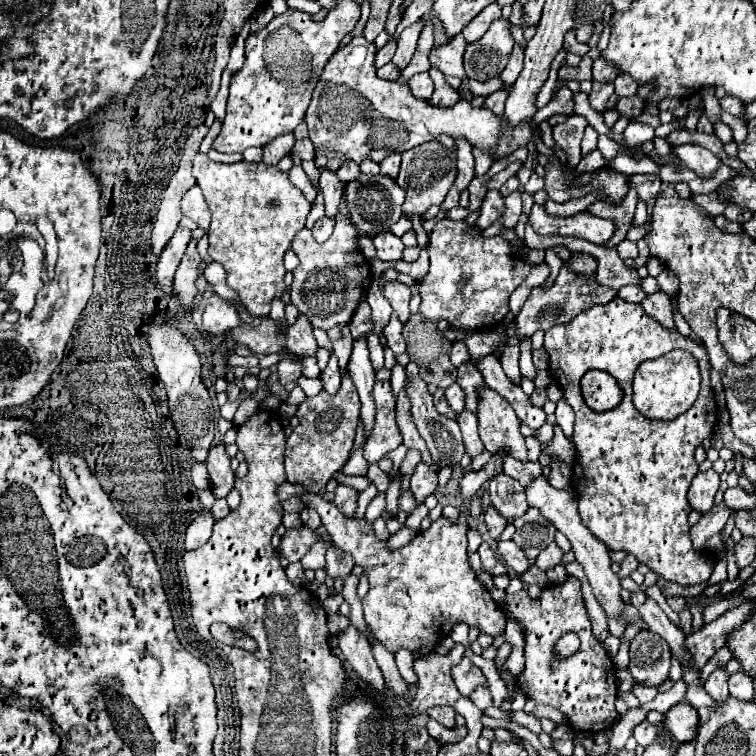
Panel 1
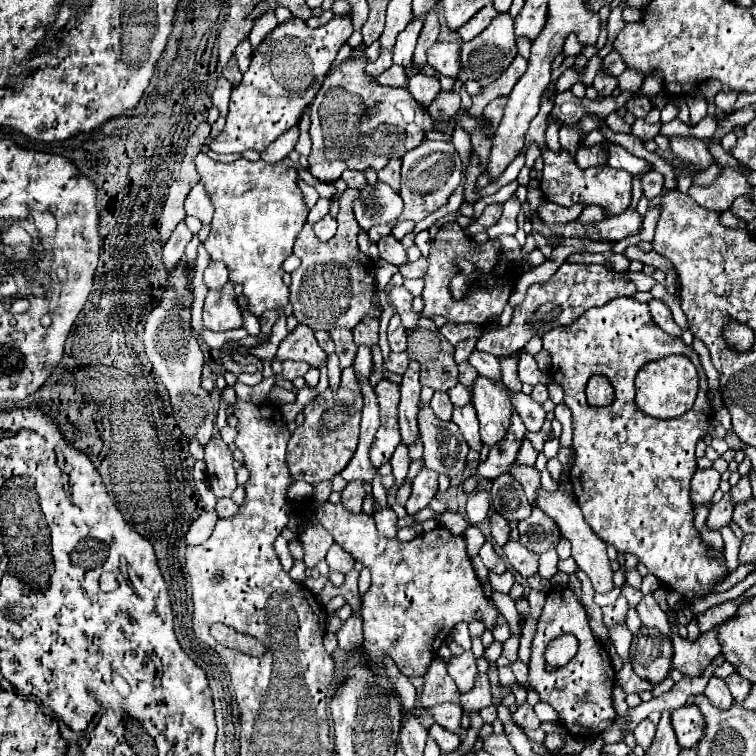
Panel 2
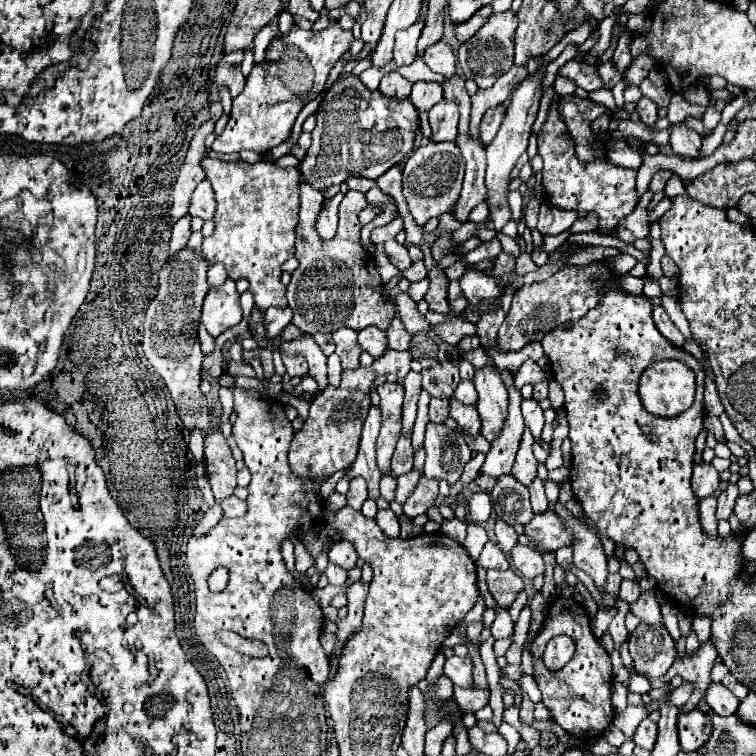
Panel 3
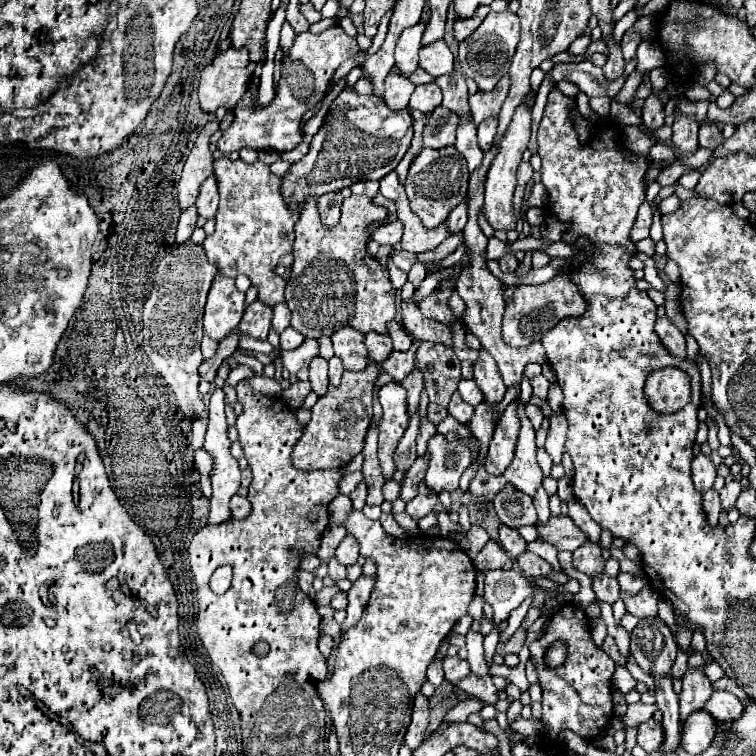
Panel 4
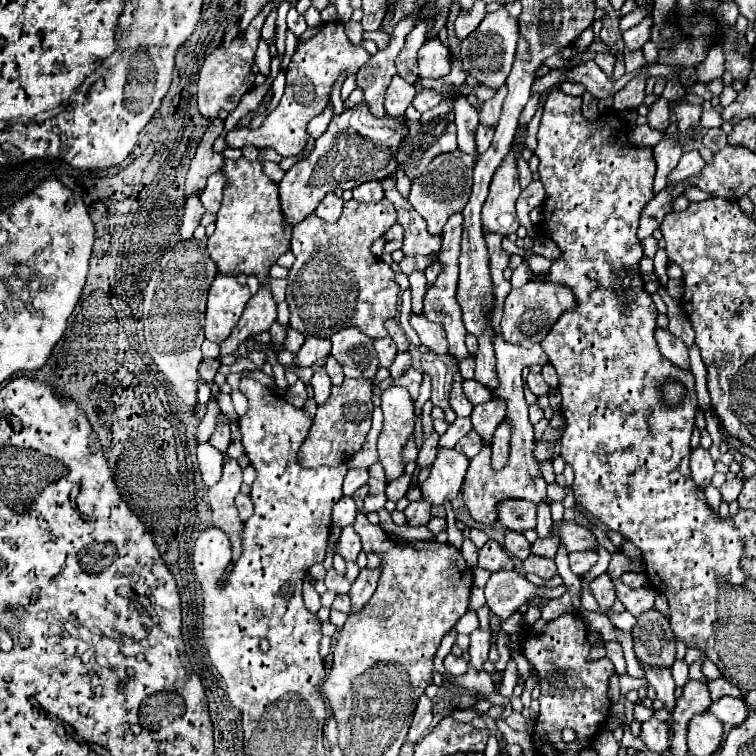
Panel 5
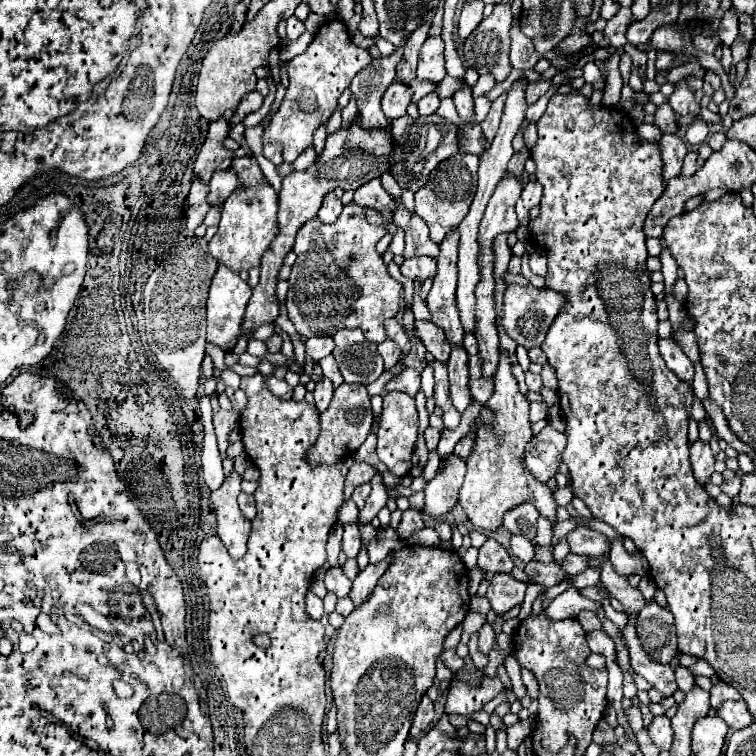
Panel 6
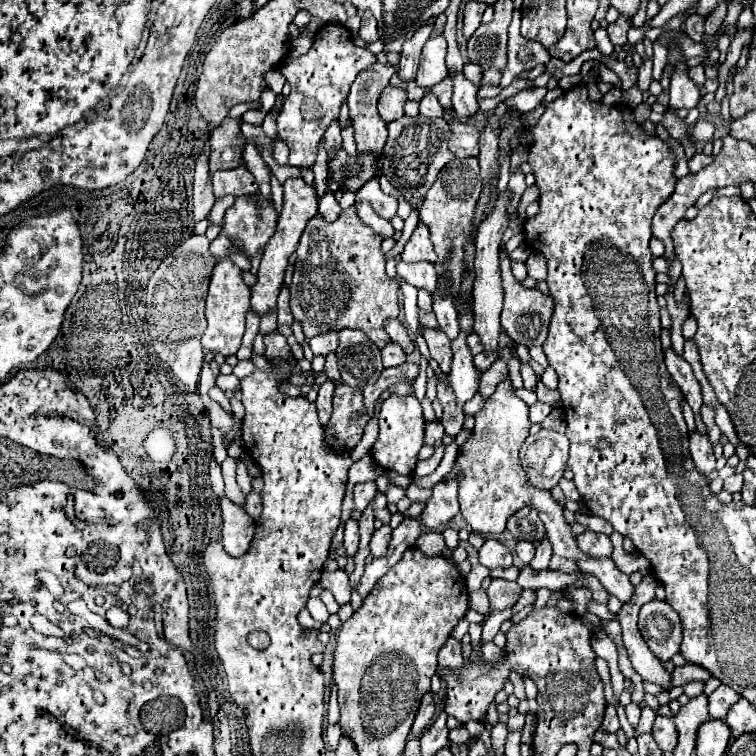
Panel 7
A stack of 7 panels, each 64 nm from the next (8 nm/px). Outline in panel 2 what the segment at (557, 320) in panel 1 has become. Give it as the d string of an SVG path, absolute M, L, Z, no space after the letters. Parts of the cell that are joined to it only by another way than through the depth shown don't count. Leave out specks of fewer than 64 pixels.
M564 262L558 272L552 276L552 280L542 284L532 284L528 288L528 294L520 306L514 310L528 310L528 312L514 312L510 326L494 328L492 332L482 332L482 336L476 342L476 350L490 352L494 356L506 356L510 352L518 352L524 348L524 344L532 336L542 336L558 326L572 324L578 316L582 316L588 308L604 306L616 296L632 296L636 292L636 286L632 282L626 282L622 278L612 276L610 270L598 264L570 264Z

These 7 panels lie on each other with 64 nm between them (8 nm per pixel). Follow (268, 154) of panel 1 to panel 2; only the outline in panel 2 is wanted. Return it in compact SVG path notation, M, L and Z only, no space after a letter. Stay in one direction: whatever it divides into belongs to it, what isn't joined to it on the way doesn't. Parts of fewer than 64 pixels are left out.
M298 126L290 128L286 134L282 134L280 138L276 138L276 140L262 152L262 160L268 164L280 162L284 156L288 156L290 150L294 150L296 140L298 140Z

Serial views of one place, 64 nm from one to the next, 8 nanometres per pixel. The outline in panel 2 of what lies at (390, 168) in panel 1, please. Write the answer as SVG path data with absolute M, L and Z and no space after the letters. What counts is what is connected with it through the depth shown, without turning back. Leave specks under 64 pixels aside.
M392 158L380 172L378 172L378 178L386 184L390 184L394 190L400 190L400 160Z

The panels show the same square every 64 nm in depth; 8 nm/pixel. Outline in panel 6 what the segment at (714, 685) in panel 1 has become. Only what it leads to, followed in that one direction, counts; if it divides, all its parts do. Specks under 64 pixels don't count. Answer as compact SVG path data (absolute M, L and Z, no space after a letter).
M726 700L726 704L720 704L720 708L716 708L714 712L716 716L720 716L732 730L740 730L746 728L754 722L754 718L750 716L750 712L746 710L744 700Z

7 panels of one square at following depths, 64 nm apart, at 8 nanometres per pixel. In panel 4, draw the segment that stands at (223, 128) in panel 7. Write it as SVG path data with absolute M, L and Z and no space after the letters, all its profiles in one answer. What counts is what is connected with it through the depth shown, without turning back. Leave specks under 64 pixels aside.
M212 120L208 122L198 138L196 138L196 144L184 164L184 170L180 174L180 180L178 180L178 204L180 204L180 210L192 206L196 202L196 196L198 196L198 188L200 184L212 174L212 152L208 150L208 140L210 136L218 130L218 122Z

